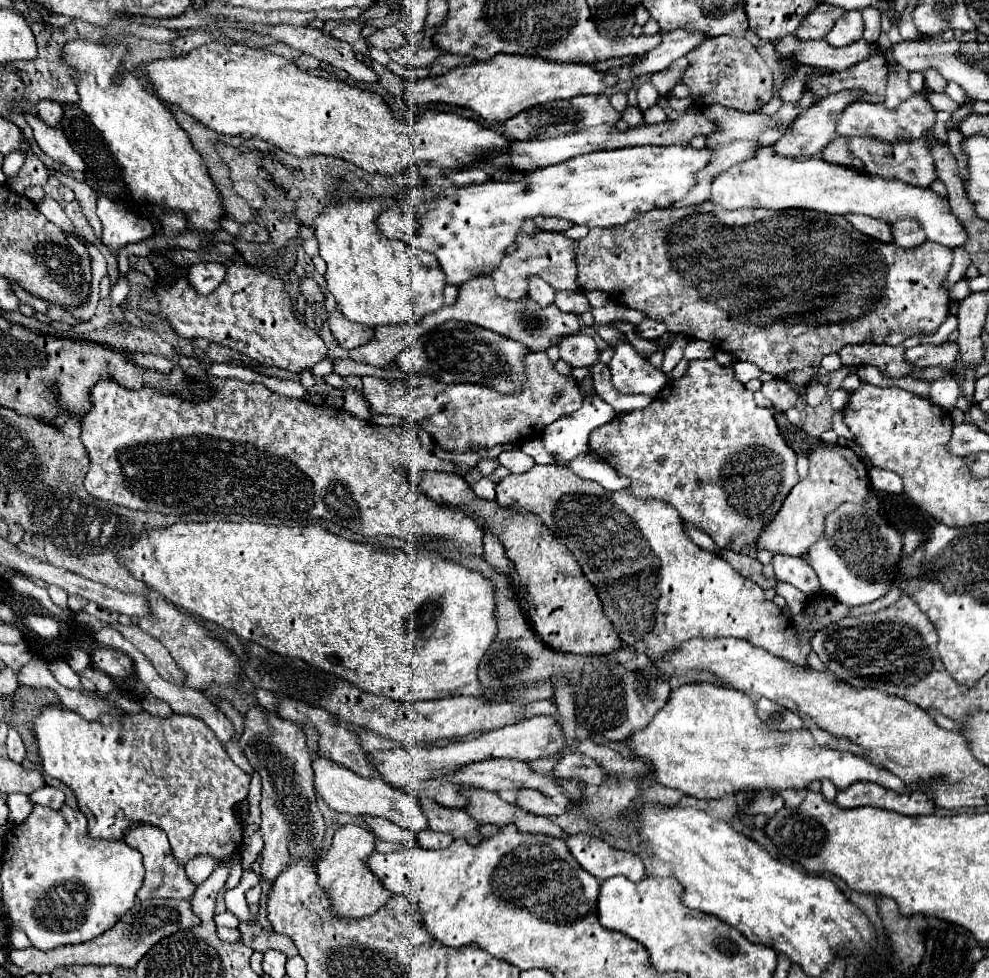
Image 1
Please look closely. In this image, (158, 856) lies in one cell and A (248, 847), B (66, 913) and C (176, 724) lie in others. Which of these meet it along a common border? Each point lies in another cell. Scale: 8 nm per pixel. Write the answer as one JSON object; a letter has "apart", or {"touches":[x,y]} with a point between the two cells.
{"A":"apart","B":{"touches":[142,864]},"C":{"touches":[163,831]}}

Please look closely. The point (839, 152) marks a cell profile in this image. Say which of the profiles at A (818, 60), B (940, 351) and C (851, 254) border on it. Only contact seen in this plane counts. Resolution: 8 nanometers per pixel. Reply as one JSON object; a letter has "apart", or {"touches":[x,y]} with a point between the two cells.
{"A":"apart","B":"apart","C":"apart"}

